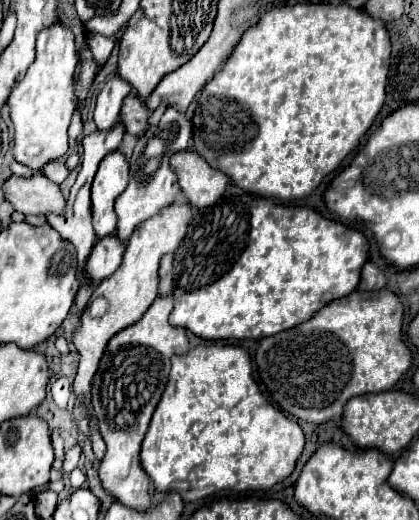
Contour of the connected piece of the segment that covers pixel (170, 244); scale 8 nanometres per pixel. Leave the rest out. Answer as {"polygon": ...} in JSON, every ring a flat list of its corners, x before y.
{"polygon":[[176,202,174,206,168,206,166,210,162,210,162,214,142,222,142,226,138,226,138,230,134,230,134,234,130,236,130,240,126,244,126,252,122,256,120,268,92,292,90,302,94,302,96,298,102,296,108,300,110,306,104,312,104,316,92,318,90,302,88,302,88,306,84,308,80,322,76,326,74,338,72,338,72,342,80,354,80,366,78,366,78,374,74,378,72,388,74,388,76,398,80,398,82,402,90,402,92,378,98,370,98,364,104,356,104,350,106,350,110,338,114,334,118,334,120,330,138,322,144,316,144,312,150,308,154,298,158,296,158,262,164,254,174,252,178,248,178,242,182,242,182,238,186,236,190,218,192,218,192,212,190,212,188,202]]}

